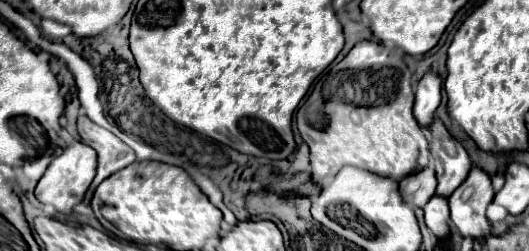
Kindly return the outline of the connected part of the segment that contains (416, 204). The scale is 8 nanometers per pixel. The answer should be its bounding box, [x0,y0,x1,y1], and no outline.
[400,166,436,208]

